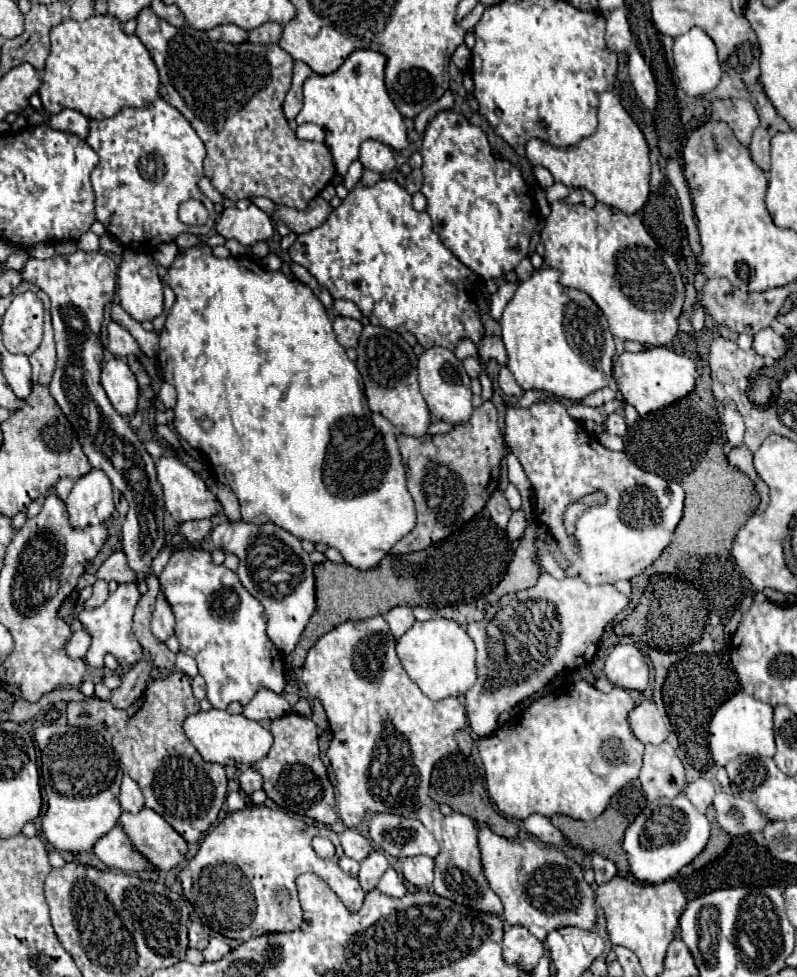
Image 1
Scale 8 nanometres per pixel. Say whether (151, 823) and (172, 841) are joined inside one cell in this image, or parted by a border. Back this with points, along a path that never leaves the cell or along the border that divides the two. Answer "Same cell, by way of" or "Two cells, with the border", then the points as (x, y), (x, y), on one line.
Same cell, by way of (162, 831)

